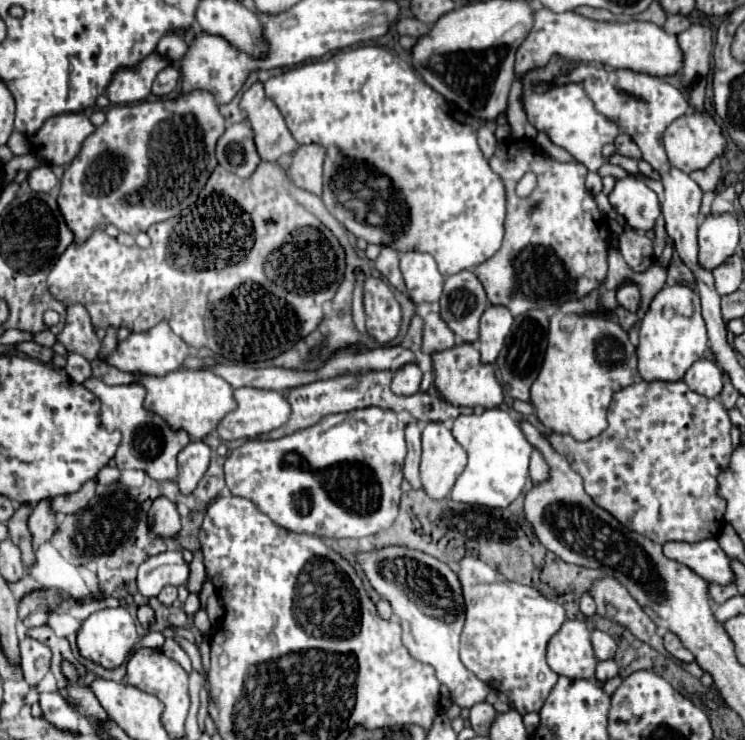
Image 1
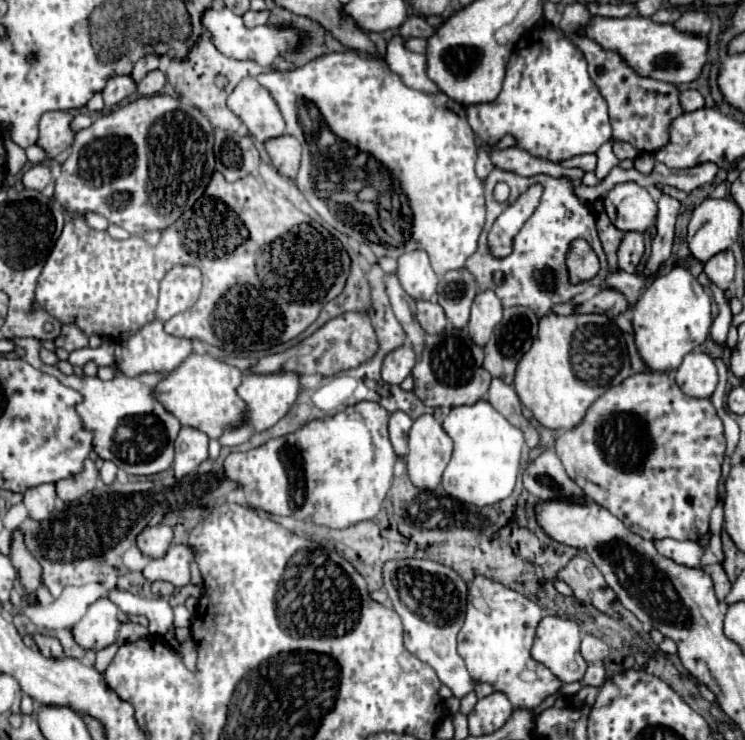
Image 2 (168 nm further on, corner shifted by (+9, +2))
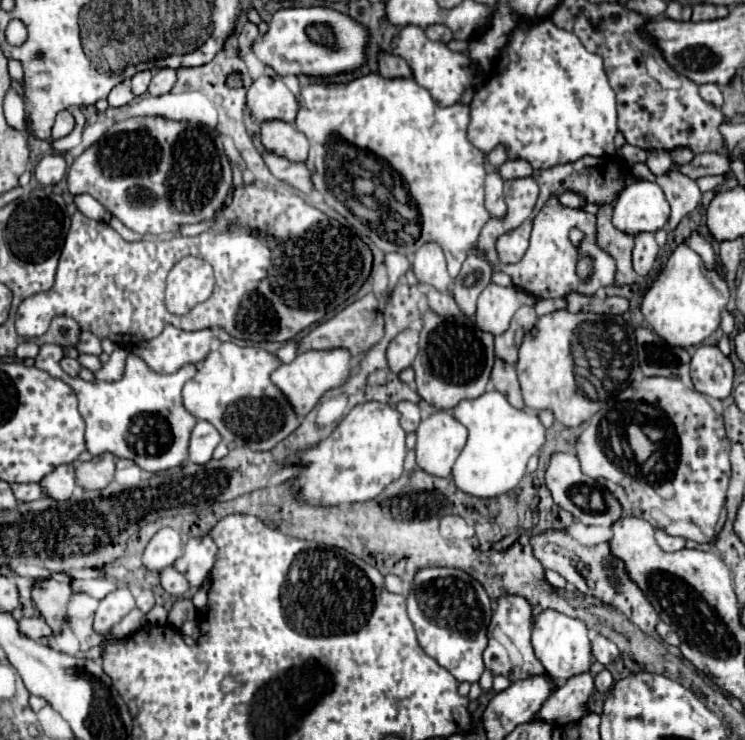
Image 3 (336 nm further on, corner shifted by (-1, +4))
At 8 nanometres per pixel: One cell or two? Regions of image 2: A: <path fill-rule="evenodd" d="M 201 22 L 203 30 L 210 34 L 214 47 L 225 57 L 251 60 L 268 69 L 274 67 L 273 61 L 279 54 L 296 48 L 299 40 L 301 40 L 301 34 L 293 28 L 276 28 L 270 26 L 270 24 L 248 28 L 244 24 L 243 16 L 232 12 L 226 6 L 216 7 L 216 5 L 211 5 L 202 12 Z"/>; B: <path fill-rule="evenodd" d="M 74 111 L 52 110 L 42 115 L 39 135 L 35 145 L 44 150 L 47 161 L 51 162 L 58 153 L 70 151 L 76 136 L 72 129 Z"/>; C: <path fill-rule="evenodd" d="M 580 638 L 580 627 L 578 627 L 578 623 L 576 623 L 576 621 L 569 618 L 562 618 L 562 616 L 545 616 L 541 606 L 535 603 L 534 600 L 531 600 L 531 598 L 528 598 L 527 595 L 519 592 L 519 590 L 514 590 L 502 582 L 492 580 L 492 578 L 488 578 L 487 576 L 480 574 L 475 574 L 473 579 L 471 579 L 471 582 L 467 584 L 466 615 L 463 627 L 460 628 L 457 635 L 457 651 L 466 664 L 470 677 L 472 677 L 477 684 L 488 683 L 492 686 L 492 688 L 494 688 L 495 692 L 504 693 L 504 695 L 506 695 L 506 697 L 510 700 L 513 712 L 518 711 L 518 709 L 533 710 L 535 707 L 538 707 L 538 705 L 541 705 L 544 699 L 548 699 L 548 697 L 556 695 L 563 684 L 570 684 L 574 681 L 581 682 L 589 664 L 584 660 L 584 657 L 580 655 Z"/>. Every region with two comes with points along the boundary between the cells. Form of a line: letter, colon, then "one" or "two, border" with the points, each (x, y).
A: one
B: one
C: two, border (544, 615), (535, 628), (533, 643), (529, 652), (563, 683)

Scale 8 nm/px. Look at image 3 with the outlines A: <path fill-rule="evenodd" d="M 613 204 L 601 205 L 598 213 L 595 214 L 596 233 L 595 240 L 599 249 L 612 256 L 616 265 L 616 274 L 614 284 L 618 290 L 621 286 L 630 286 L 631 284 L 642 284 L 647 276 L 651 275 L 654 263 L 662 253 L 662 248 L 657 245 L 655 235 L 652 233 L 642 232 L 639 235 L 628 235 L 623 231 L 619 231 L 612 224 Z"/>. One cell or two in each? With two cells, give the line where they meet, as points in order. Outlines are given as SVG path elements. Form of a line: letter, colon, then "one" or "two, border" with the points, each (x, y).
A: two, border (635, 236), (631, 254), (632, 267), (643, 278)

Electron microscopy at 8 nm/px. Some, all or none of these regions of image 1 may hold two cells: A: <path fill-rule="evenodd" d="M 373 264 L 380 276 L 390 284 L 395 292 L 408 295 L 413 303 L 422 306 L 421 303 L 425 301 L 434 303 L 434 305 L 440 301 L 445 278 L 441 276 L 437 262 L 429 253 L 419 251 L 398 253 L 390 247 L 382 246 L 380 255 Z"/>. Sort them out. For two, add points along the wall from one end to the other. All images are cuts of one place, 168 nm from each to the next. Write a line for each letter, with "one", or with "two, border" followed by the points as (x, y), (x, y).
A: two, border (400, 253), (399, 270), (408, 294)

